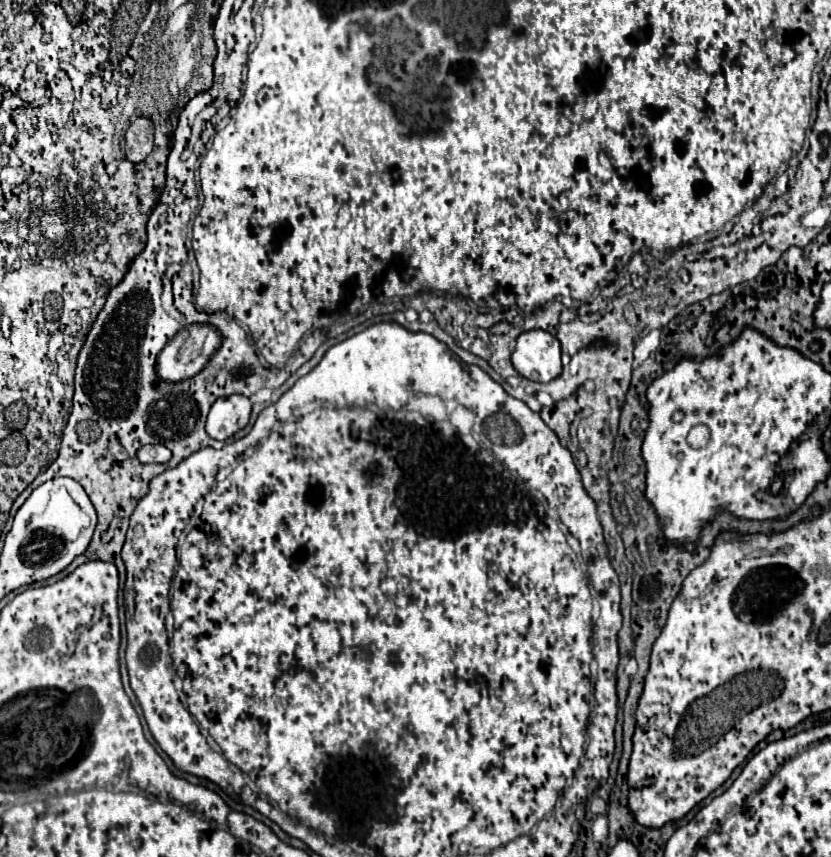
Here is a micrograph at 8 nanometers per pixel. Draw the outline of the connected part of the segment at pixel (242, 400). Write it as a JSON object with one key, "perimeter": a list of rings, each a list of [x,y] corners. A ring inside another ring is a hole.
{"perimeter":[[[242,394],[218,398],[206,418],[206,432],[216,440],[228,440],[250,420],[250,400]]]}

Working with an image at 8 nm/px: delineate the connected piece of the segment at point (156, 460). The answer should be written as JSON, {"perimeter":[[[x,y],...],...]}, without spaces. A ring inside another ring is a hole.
{"perimeter":[[[148,444],[148,446],[142,446],[138,452],[136,452],[136,458],[142,462],[142,464],[164,464],[172,458],[172,452],[166,448],[166,446],[160,446],[160,444]]]}

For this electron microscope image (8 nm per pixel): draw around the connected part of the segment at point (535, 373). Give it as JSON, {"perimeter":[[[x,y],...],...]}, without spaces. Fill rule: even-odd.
{"perimeter":[[[528,330],[516,338],[512,364],[516,372],[534,382],[550,382],[562,372],[560,342],[544,330]]]}

